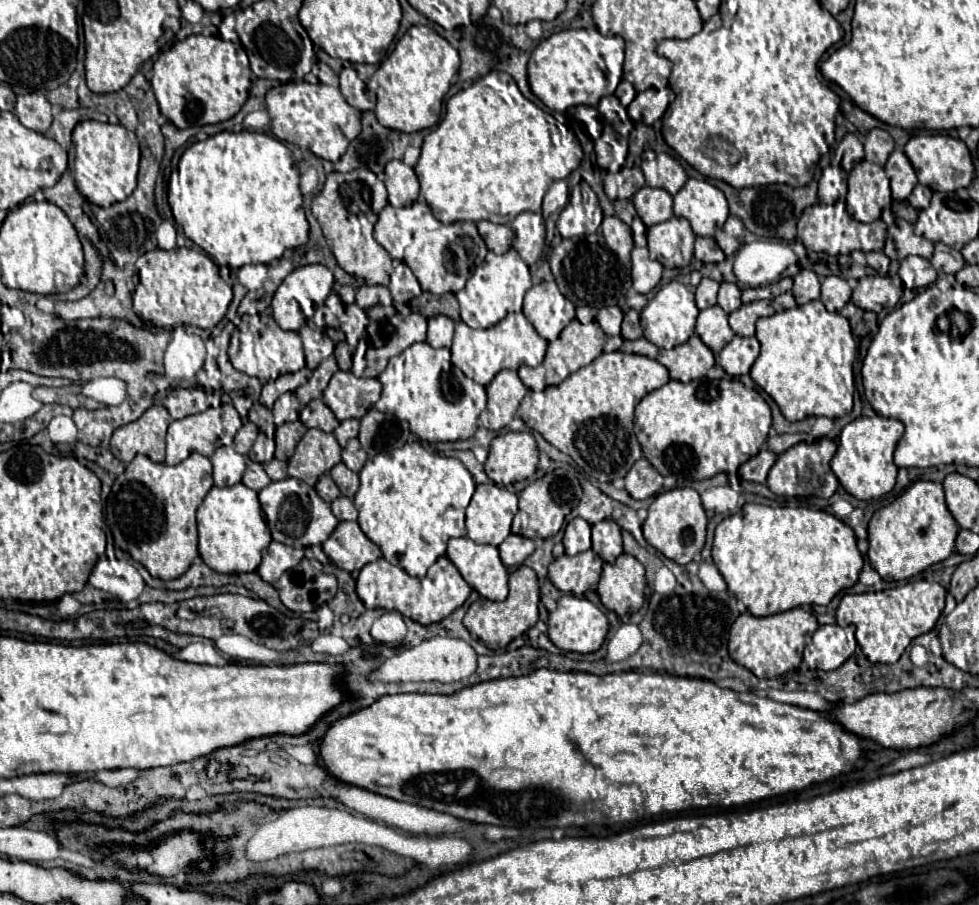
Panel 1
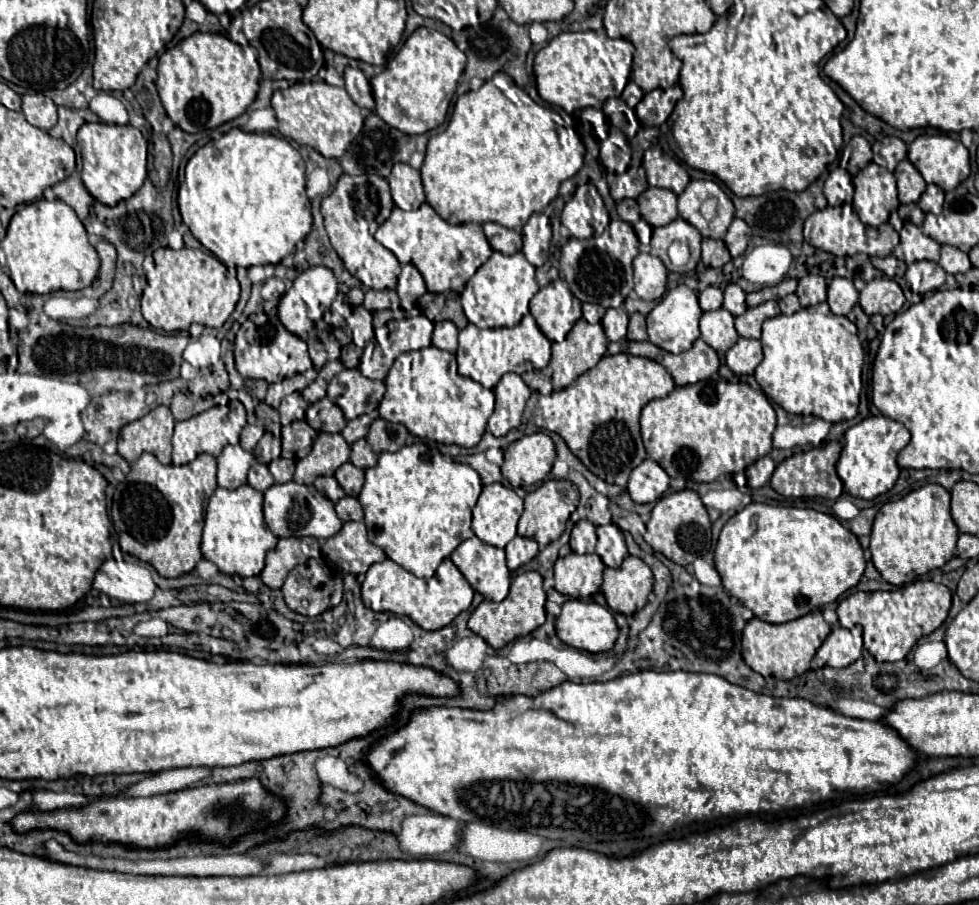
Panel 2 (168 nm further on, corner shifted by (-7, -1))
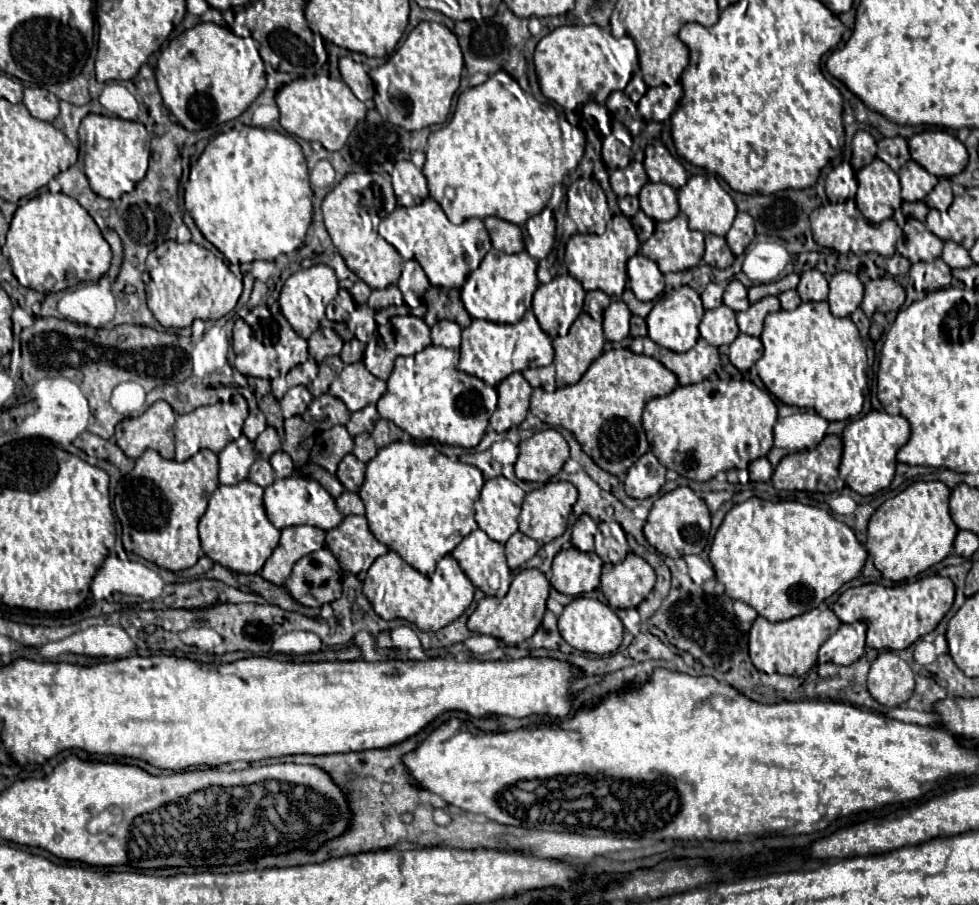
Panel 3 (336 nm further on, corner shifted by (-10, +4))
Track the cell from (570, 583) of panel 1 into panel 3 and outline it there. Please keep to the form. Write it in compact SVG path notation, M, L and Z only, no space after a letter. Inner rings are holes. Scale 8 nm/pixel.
M572 547L554 557L550 583L558 593L582 595L600 585L600 571L602 559L596 553L582 553Z

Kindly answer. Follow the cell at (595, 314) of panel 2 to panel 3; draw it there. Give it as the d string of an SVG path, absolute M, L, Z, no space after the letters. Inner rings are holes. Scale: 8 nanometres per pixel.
M588 291L584 299L584 311L590 313L596 321L602 321L602 313L610 305L610 301L612 299L602 291Z

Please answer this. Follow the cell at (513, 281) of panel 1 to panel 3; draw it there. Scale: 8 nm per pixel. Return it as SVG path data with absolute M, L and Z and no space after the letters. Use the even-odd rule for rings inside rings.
M490 249L484 261L480 263L480 267L468 275L462 287L462 303L470 313L470 317L486 319L494 323L520 321L522 315L530 309L532 295L538 289L536 267L538 267L538 261L528 257L526 251L520 251L516 255L506 255L506 253L500 253L498 249Z

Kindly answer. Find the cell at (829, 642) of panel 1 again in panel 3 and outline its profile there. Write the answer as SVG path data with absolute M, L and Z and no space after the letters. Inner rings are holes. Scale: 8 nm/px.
M862 621L844 624L820 647L818 663L836 663L836 665L852 665L865 652L867 625Z

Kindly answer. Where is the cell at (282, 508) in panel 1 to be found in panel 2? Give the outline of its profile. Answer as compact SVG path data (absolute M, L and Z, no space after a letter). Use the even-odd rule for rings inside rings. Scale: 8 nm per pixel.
M287 482L287 484L273 484L269 490L265 490L265 522L269 530L277 538L303 538L303 536L313 536L313 538L331 538L337 534L343 526L343 522L337 518L333 502L319 494L313 486L301 486L297 482Z

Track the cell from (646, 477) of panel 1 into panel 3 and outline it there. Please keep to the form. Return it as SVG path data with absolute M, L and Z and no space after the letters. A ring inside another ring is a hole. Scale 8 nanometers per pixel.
M652 451L644 453L626 471L626 477L624 477L624 489L628 497L634 497L634 499L654 497L664 483L666 483L666 467L660 465L660 461L654 457Z

